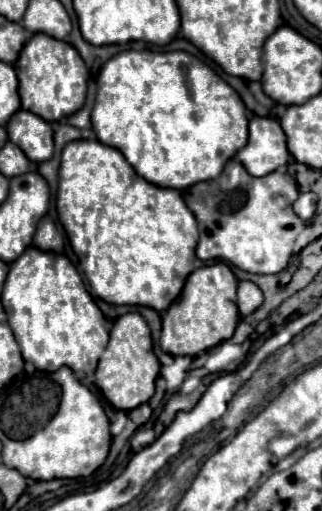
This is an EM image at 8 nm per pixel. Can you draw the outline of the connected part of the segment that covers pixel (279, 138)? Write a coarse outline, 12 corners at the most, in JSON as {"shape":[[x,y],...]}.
{"shape":[[249,121],[237,159],[253,177],[287,165],[279,121]]}

